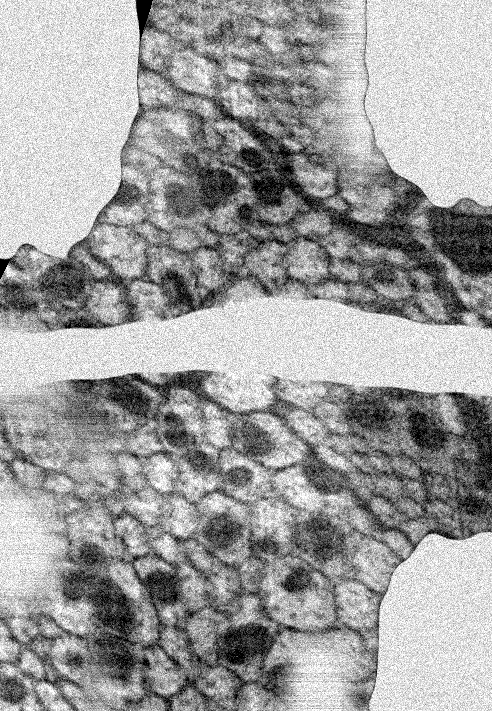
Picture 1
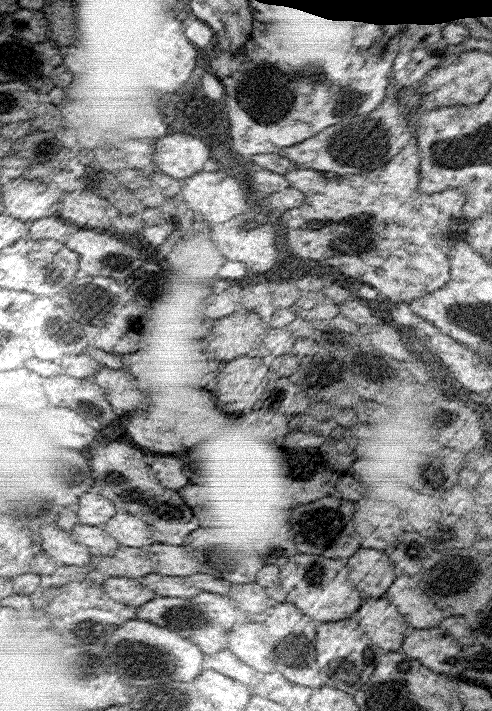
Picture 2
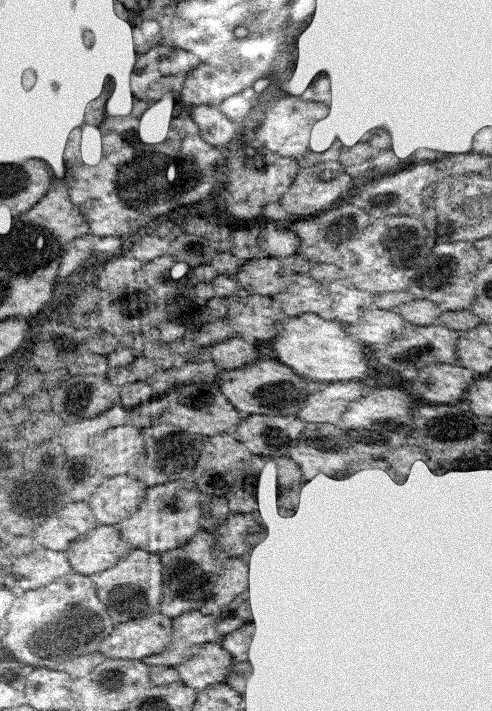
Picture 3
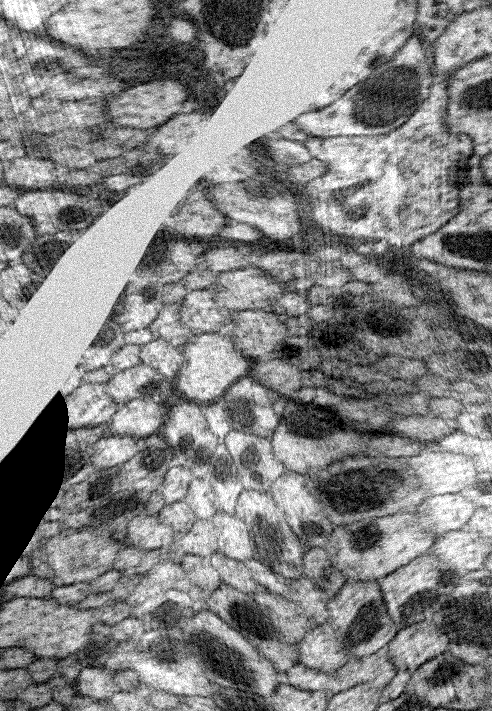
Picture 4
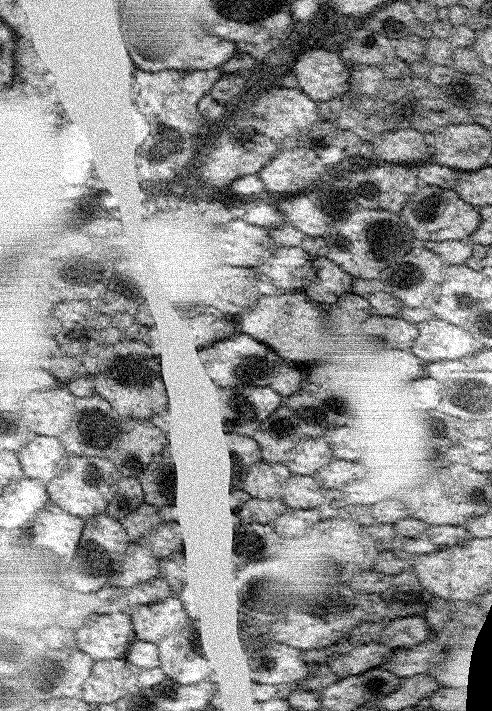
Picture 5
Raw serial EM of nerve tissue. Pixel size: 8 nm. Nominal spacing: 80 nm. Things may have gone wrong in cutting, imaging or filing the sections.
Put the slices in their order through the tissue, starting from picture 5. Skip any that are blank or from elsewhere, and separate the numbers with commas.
5, 4, 2, 1, 3

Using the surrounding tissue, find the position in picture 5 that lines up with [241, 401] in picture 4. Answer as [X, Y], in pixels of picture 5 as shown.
[251, 360]

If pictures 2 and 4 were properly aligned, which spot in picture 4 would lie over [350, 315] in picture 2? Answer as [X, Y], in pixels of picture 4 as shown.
[362, 276]

